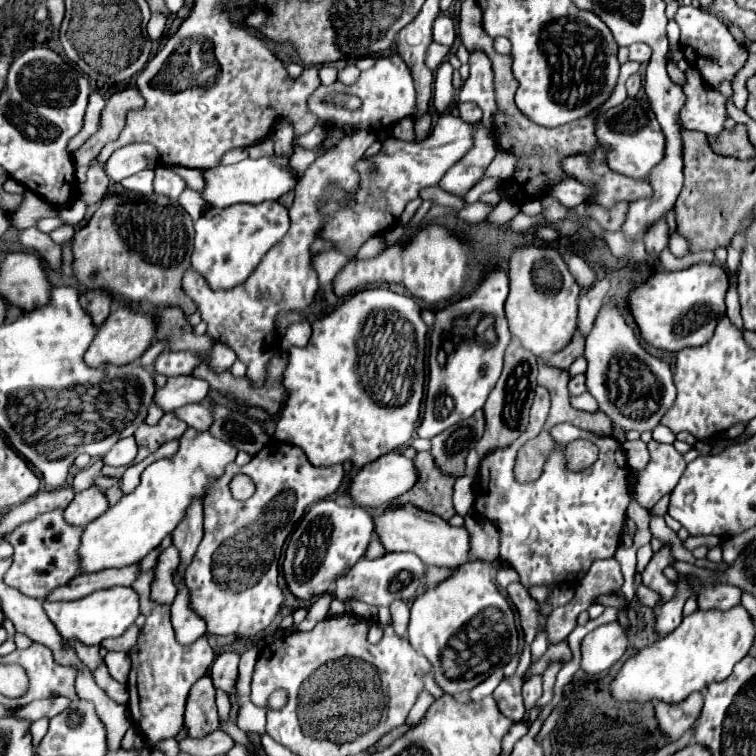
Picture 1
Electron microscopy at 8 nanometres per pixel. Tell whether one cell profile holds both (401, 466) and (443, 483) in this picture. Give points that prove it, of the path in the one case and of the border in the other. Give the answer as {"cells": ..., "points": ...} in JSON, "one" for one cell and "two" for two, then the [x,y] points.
{"cells":"two","points":[[393,503],[399,496],[410,492],[411,488],[419,481],[419,471],[413,460]]}

